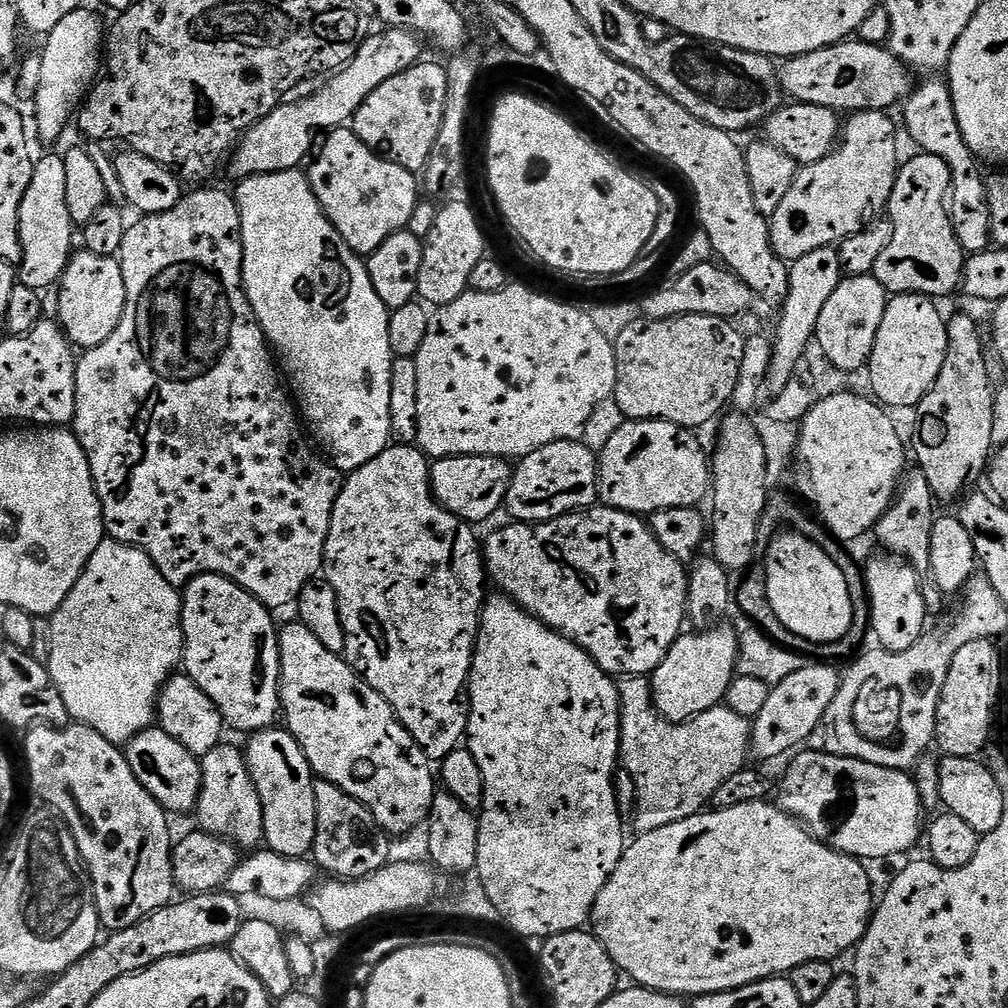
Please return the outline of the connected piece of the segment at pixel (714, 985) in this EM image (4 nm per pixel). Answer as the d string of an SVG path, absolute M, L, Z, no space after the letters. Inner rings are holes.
M759 800L758 802L742 802L742 806L730 806L729 808L712 808L702 812L694 813L690 818L682 818L678 822L670 822L670 826L658 826L658 830L650 830L649 832L641 832L635 837L637 840L625 847L622 858L618 862L618 866L614 870L614 874L610 874L610 878L606 882L606 886L602 886L602 890L598 894L598 898L592 907L592 918L590 921L591 931L596 933L598 942L602 942L602 946L606 946L606 954L610 954L610 958L614 958L617 969L621 973L624 972L629 976L633 985L649 988L655 992L664 992L668 996L679 996L681 998L695 998L698 996L709 996L715 992L729 992L735 988L741 988L747 984L753 984L759 980L770 980L773 978L783 977L785 974L792 973L798 966L802 966L802 962L814 962L815 960L835 961L836 956L840 956L843 952L851 953L859 944L860 939L866 934L868 923L872 921L874 911L874 896L872 900L872 880L868 877L868 872L863 863L857 860L855 856L846 856L843 852L836 852L833 848L829 848L820 840L816 840L812 833L800 823L796 817L788 812L782 811L779 803L769 802L768 800Z

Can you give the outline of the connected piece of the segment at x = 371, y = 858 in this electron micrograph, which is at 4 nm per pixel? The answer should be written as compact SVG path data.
M317 779L314 783L314 806L316 833L310 856L321 873L328 872L324 874L341 880L361 880L389 863L393 841L362 802L329 780Z

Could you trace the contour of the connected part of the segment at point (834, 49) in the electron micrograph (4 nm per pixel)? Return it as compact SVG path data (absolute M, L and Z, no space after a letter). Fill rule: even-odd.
M859 38L841 40L822 50L785 59L778 71L785 97L798 104L822 106L837 114L892 110L896 103L897 107L908 99L914 87L909 65L903 64L887 47L868 44Z

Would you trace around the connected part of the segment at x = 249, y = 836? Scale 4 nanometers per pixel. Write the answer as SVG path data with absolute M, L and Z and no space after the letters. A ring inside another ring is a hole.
M222 742L200 760L202 790L194 816L195 819L200 819L199 827L203 831L231 840L241 849L252 850L264 838L264 807L250 778L245 753L241 749L239 752L234 745L228 743Z

